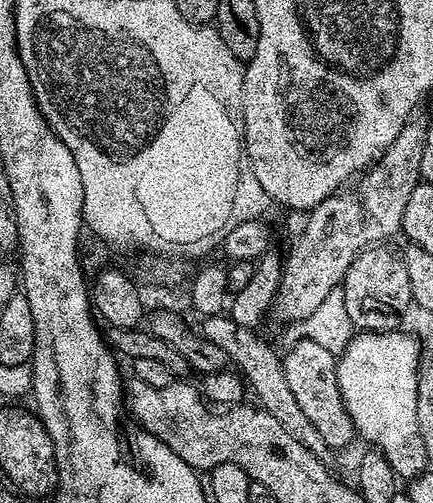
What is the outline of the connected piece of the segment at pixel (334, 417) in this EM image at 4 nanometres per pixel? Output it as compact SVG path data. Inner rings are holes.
M304 337L298 339L298 343L283 355L287 386L295 395L295 401L299 401L299 409L303 409L307 421L311 421L315 429L319 429L319 437L323 437L328 447L331 449L345 447L352 439L355 439L355 432L343 397L339 393L338 360L334 352L323 349L323 345L315 345L315 341Z

